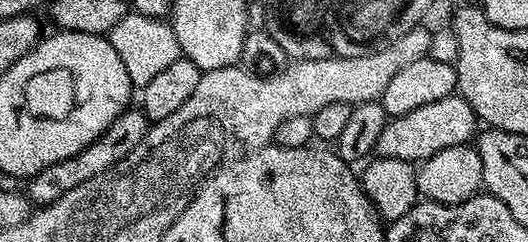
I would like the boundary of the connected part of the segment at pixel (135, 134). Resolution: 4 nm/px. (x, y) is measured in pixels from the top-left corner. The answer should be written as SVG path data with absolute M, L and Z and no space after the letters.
M141 109L123 111L122 116L99 139L92 141L92 145L88 145L80 153L76 153L76 157L56 161L56 165L48 165L39 175L33 176L25 184L25 194L34 205L56 202L68 189L76 189L76 185L84 185L84 181L104 173L104 169L108 169L112 165L116 165L116 161L124 161L124 157L128 157L128 153L132 153L132 149L136 149L136 145L140 145L140 141L151 126L151 120L147 119Z

